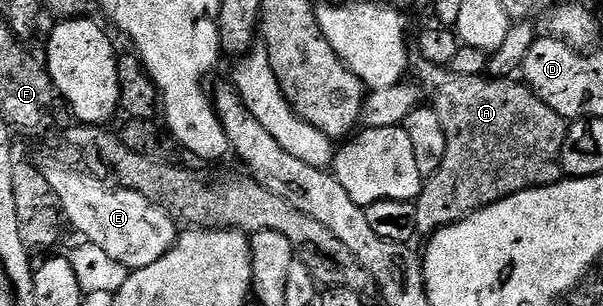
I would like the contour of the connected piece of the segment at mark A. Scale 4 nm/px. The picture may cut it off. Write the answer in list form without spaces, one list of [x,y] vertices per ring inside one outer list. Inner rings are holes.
[[[420,63],[416,69],[424,80],[423,88],[432,92],[430,105],[440,116],[446,135],[446,155],[442,155],[438,171],[423,182],[420,196],[415,200],[416,231],[420,235],[431,235],[445,225],[455,224],[477,206],[492,205],[511,193],[555,183],[562,177],[560,156],[569,127],[566,118],[519,80],[488,75],[471,77],[468,73],[451,73],[450,70],[443,65],[427,63]]]

